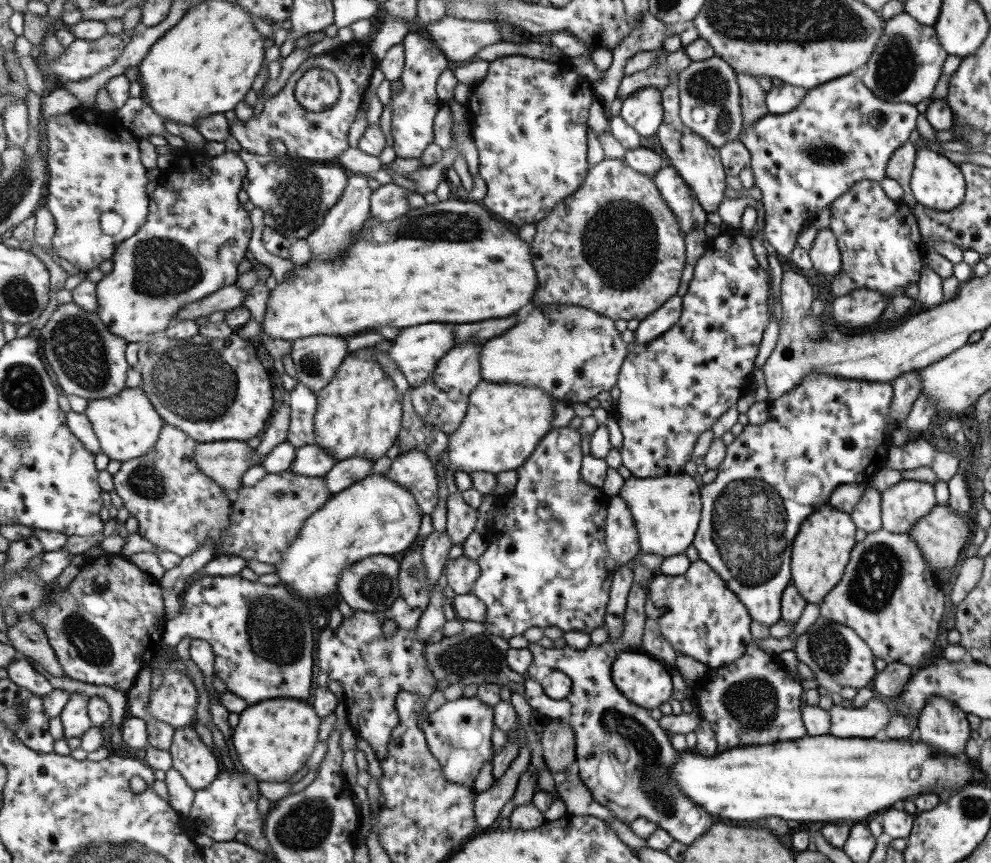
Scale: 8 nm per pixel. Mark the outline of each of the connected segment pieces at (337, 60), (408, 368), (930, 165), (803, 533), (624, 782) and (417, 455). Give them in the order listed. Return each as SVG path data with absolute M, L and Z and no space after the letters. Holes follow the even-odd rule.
M353 41L349 44L345 44L342 47L338 47L331 52L325 54L315 55L308 57L299 68L291 74L285 86L274 97L270 98L263 104L263 110L259 115L253 115L248 121L242 122L235 119L231 124L232 135L237 138L241 143L242 148L255 154L266 155L269 152L269 144L274 140L280 140L287 148L288 154L292 156L302 157L305 159L311 159L315 162L335 161L349 148L349 130L351 130L351 124L355 122L357 118L357 112L359 112L359 106L363 104L363 100L368 92L369 84L371 84L371 74L378 63L377 56L373 52L373 46L369 46L367 43L360 41ZM314 68L329 69L333 74L337 75L340 80L341 95L339 102L331 109L323 112L311 112L298 101L296 96L296 87L299 79L308 71Z
M423 324L419 328L405 328L401 336L395 337L390 344L387 356L399 366L410 386L419 387L434 375L438 363L455 348L455 326L453 324Z
M918 149L910 174L909 188L917 203L936 211L950 211L964 197L965 183L955 157L939 150Z
M829 504L813 509L812 513L802 520L790 544L790 582L805 602L820 604L823 596L839 582L847 565L850 550L855 544L855 529L856 526L846 512L841 512Z
M607 640L580 650L568 646L545 648L536 643L529 643L527 647L539 660L537 668L549 666L563 672L572 681L569 694L555 700L545 696L543 686L533 684L533 674L537 670L529 669L524 674L523 695L536 712L551 717L551 721L562 720L575 731L576 769L594 800L607 807L619 821L632 823L645 817L687 847L697 842L713 820L669 778L671 767L682 753L673 748L671 733L659 726L659 719L651 716L650 709L629 700L615 684L613 670L619 655L616 644ZM623 746L628 750L626 762L617 756L617 748Z
M422 450L399 454L387 472L391 480L414 493L424 514L433 514L439 504L439 476L435 463Z

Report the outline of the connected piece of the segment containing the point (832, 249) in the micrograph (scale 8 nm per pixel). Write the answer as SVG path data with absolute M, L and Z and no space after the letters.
M829 227L816 232L808 250L808 257L812 262L813 272L820 275L833 276L839 270L840 252Z

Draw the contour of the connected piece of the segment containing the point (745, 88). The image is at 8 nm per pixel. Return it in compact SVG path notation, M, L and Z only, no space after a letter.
M746 72L737 74L742 105L742 130L739 135L751 128L755 121L768 113L764 101L765 92L759 87L756 79Z

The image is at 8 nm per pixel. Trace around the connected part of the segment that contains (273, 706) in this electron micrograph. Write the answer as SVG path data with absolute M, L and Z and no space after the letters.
M271 699L249 705L239 714L239 723L233 730L233 745L240 763L259 782L288 782L315 752L321 718L311 700Z

